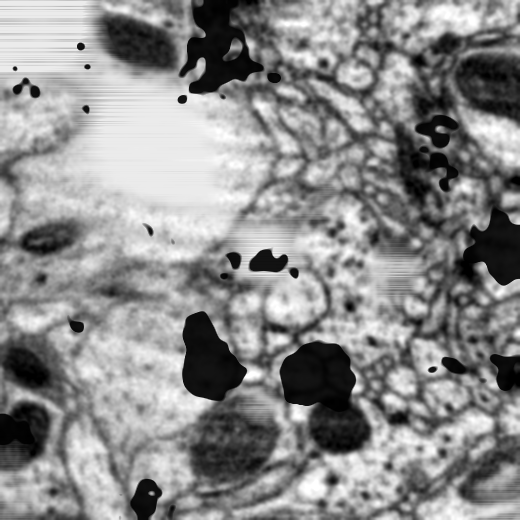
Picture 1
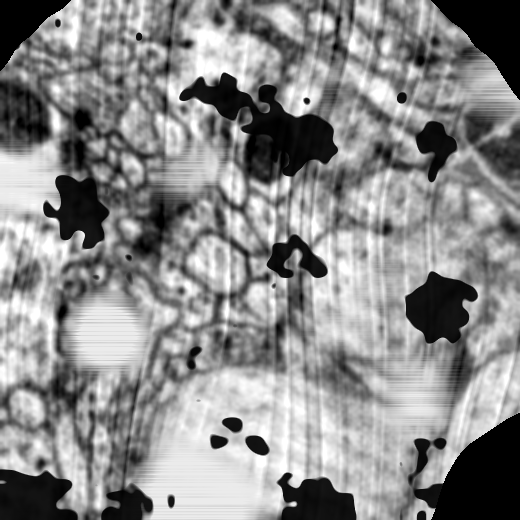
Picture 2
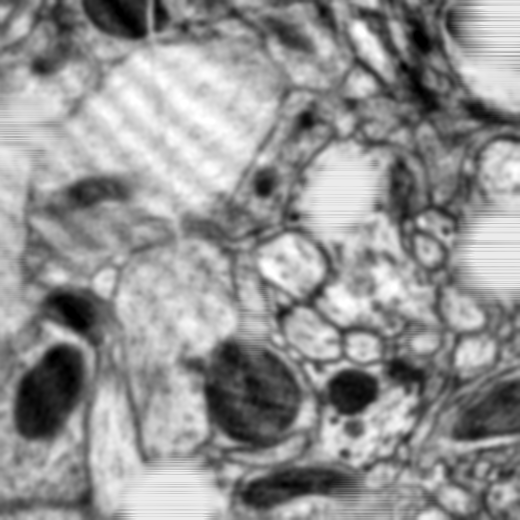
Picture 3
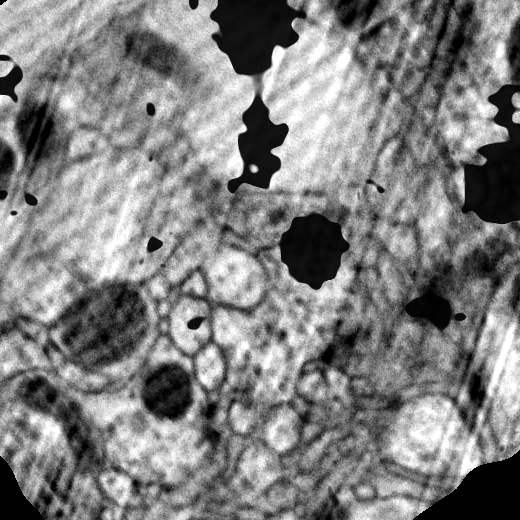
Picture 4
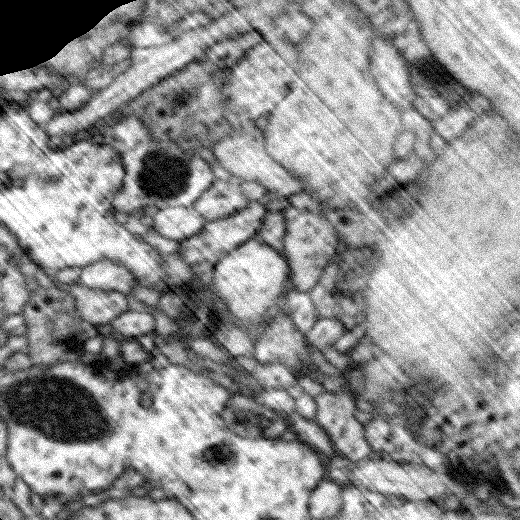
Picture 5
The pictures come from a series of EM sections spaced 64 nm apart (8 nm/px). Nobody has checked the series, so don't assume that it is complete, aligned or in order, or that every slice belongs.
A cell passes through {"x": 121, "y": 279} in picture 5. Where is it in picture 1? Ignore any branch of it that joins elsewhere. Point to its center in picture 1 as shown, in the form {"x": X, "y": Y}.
{"x": 405, "y": 380}

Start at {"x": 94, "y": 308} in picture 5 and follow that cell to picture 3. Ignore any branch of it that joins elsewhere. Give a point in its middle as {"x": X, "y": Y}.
{"x": 463, "y": 311}

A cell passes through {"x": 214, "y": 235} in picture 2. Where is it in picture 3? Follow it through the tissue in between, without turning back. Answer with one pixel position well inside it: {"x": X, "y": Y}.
{"x": 294, "y": 263}

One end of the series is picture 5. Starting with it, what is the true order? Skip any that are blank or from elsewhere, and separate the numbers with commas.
5, 2, 1, 4, 3

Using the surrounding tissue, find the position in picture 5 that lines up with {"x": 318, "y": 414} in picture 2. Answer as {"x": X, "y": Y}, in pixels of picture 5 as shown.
{"x": 427, "y": 237}

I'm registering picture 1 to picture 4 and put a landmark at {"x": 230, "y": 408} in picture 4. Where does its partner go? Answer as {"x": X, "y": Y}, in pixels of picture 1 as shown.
{"x": 387, "y": 387}

